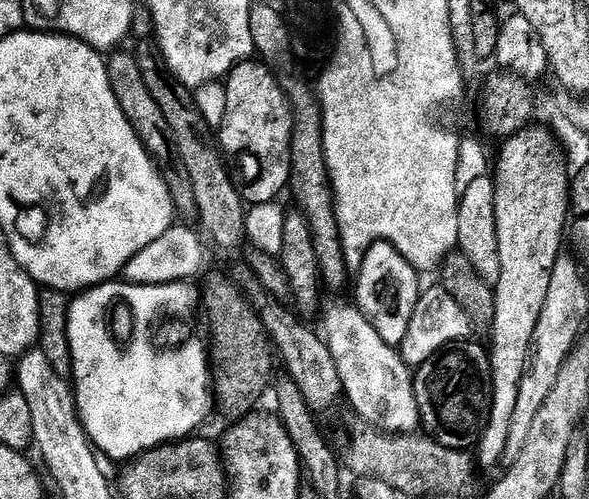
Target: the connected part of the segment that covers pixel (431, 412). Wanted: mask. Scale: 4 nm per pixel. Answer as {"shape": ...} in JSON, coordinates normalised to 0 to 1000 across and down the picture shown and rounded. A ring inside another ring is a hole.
{"shape":[[[781,683],[752,697],[703,745],[705,794],[716,862],[766,902],[805,898],[834,836],[837,764],[829,697],[801,683]]]}

